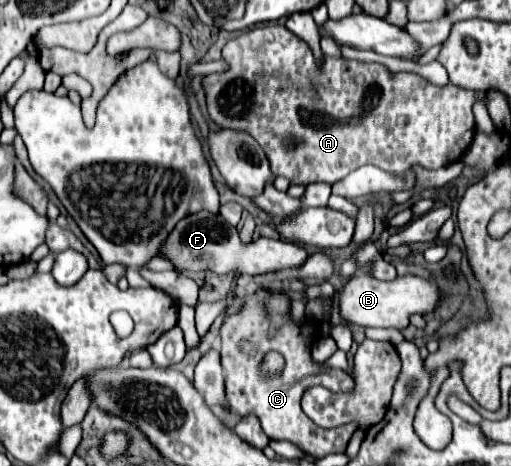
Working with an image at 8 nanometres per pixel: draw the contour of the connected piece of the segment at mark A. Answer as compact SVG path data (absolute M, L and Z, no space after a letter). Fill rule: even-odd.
M260 26L254 28L252 32L240 34L238 38L230 40L224 48L222 48L222 60L228 64L228 70L224 72L214 72L214 74L206 74L202 78L202 88L206 92L206 104L208 104L208 114L210 118L220 126L220 128L240 128L246 130L250 136L254 136L254 140L264 148L264 154L268 156L270 168L274 176L286 176L290 178L290 184L300 184L300 186L308 186L312 182L324 182L324 184L334 184L338 180L342 180L344 176L348 176L350 172L358 170L360 166L372 164L384 172L390 174L404 174L410 170L410 166L420 164L428 170L438 170L448 166L448 162L456 162L468 148L468 144L474 138L474 114L472 114L472 104L474 100L486 100L484 92L474 92L474 90L464 90L460 86L448 84L448 86L434 86L430 84L426 78L422 78L420 74L412 74L412 72L390 72L386 66L382 64L374 64L374 62L358 62L358 60L344 60L344 58L324 58L324 66L322 70L318 70L318 64L314 60L314 54L310 50L308 44L304 44L302 38L298 38L296 34L292 34L286 26ZM286 136L302 136L302 144L294 146L294 148L286 148L284 146L284 138Z

